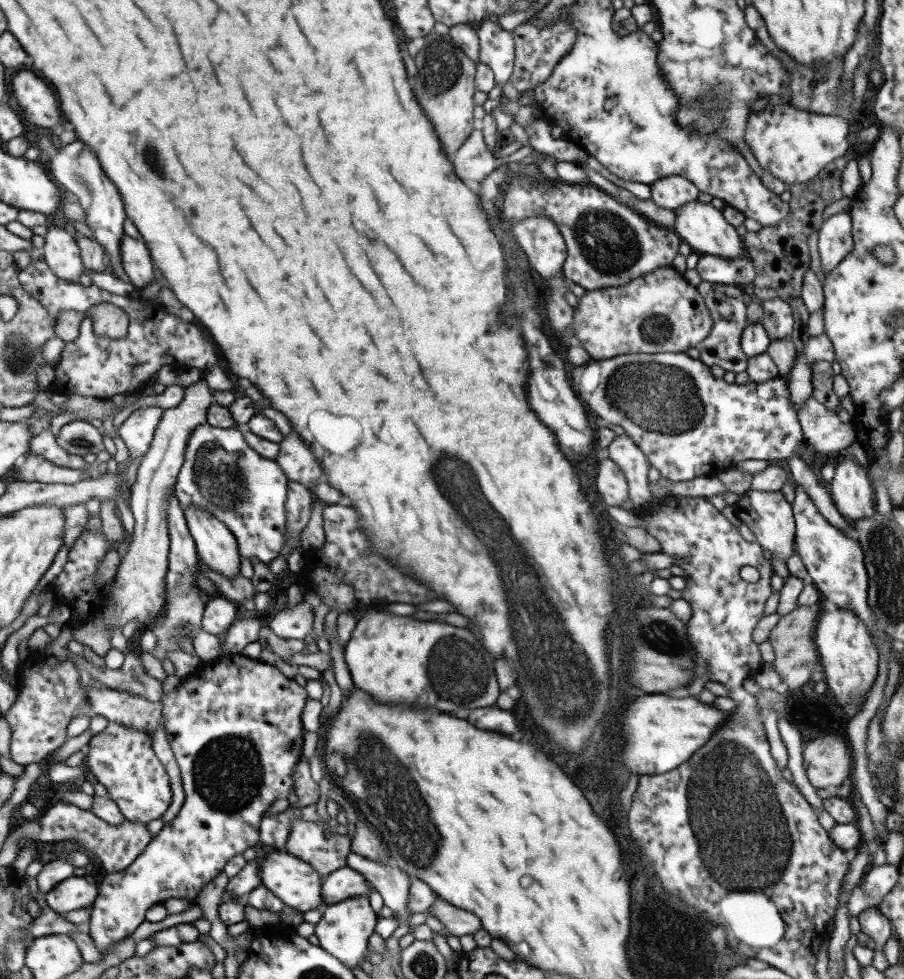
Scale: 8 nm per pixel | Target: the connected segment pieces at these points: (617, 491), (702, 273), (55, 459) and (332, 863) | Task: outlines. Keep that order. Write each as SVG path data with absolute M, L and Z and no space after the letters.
M607 457L596 461L597 472L594 479L597 492L606 505L623 508L629 502L627 481L620 468Z
M699 254L694 268L702 281L717 284L747 284L755 279L753 262L747 257L725 259Z
M40 429L37 435L31 436L26 453L35 453L35 455L47 459L47 461L58 467L89 470L90 476L96 473L96 469L91 463L87 464L82 457L75 454L67 454L63 448L59 448L49 429Z
M292 820L289 835L285 841L284 851L311 865L321 878L337 868L346 866L346 856L350 851L350 839L347 835L335 834L335 830L319 826L316 822Z

